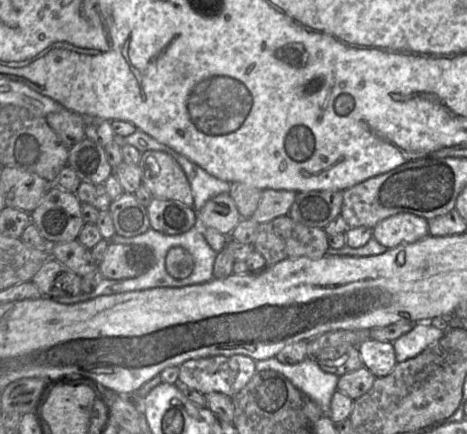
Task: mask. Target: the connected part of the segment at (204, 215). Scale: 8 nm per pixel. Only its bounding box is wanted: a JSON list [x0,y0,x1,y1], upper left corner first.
[197,193,242,235]

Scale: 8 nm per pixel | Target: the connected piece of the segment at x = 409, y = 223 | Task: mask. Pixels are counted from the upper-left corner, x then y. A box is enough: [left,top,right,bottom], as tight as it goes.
[372,212,429,248]

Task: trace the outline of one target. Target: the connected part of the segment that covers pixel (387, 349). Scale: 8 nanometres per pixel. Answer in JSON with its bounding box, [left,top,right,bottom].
[358,339,398,377]

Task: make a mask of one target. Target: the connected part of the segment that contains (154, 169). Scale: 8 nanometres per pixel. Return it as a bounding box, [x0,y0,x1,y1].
[138,151,193,207]

